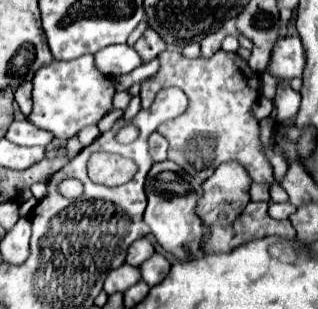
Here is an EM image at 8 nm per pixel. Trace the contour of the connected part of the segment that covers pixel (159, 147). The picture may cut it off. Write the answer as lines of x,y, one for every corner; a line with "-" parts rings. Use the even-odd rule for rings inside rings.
152,133
148,139
150,145
150,155
154,161
164,161
166,159
166,151
168,151
168,141
160,135
160,133

